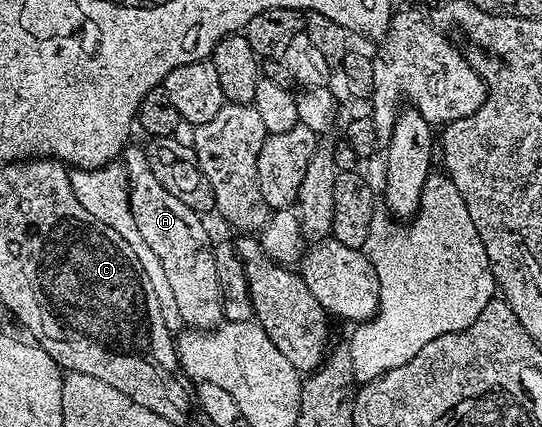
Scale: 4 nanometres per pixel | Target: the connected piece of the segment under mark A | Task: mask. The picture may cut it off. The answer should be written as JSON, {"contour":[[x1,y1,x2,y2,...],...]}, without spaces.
{"contour":[[127,147,124,152,124,167,126,169,126,179,130,186,130,209,132,218,136,218,136,230,144,237,144,242,152,246,152,251,156,253,156,258,160,258,160,263,164,265,164,275,172,289,172,294,176,298,176,310,180,314,183,325,191,328,209,330,218,327,223,323,222,319,222,291,220,290,220,278,216,278,216,258,214,257,214,244,210,240,210,232,206,229,206,224,199,213,193,212,176,194,168,194,160,182,156,182,156,174,148,166,145,147]]}

